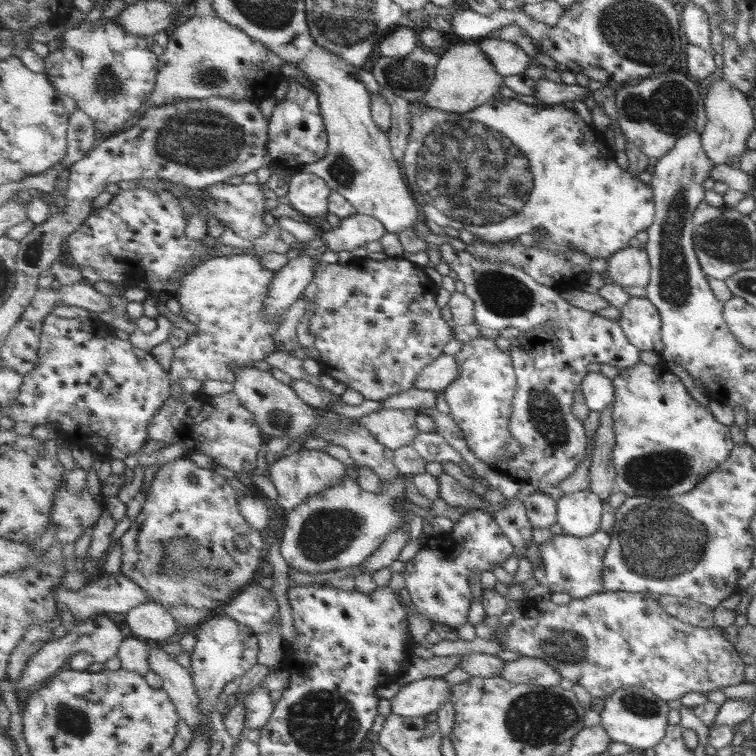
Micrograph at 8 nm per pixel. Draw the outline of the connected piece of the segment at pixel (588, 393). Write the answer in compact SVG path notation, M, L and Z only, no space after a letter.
M591 372L583 382L581 390L591 410L603 411L615 404L617 390L612 377L602 372Z

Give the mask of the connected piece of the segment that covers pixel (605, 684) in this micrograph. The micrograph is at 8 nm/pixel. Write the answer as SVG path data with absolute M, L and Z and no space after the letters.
M602 592L560 605L550 599L534 615L518 615L512 626L497 634L508 651L533 657L557 668L564 678L584 686L593 696L608 700L624 687L644 687L668 700L680 700L686 692L706 694L724 686L742 684L745 665L719 627L704 628L686 624L669 613L663 604L646 592Z

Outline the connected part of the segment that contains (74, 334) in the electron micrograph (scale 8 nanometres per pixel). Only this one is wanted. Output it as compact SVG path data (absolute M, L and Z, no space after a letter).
M52 314L46 319L43 328L42 343L40 344L41 359L39 366L35 368L34 372L25 376L24 386L21 388L18 400L16 403L3 408L3 416L12 418L18 422L30 422L33 426L40 426L40 424L55 424L57 428L66 432L66 440L74 447L88 447L94 452L97 461L109 461L112 458L126 460L128 456L132 456L139 450L142 450L149 441L149 430L155 416L161 411L161 408L171 399L172 382L171 372L164 370L162 364L156 360L154 354L138 348L131 339L122 340L113 331L108 330L108 326L102 329L102 319L100 324L96 324L92 320L82 321L78 318L63 318Z

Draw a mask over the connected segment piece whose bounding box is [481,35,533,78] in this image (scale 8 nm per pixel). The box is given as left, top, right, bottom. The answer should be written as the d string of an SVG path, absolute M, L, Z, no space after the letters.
M493 35L486 40L481 40L482 49L492 57L492 63L496 69L504 74L504 77L523 75L532 63L529 53L522 45L503 40L499 35Z

